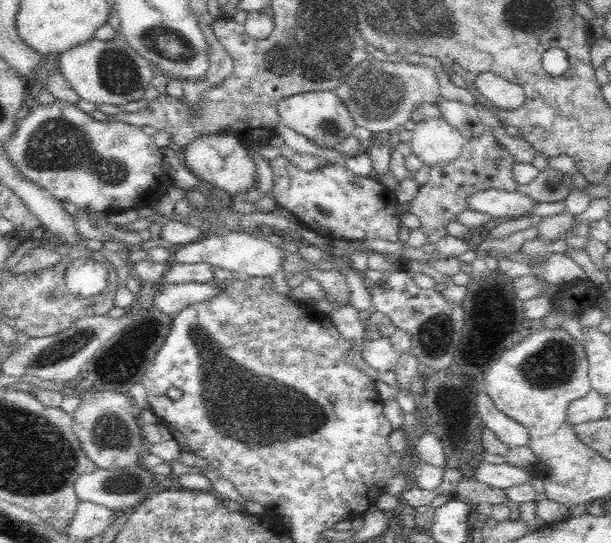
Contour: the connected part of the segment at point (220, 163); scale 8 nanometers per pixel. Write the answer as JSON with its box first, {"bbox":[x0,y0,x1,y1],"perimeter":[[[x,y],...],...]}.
{"bbox":[180,135,257,195],"perimeter":[[[207,135],[195,139],[180,152],[185,168],[210,187],[225,190],[231,195],[247,192],[257,184],[257,170],[247,148],[235,135]]]}

